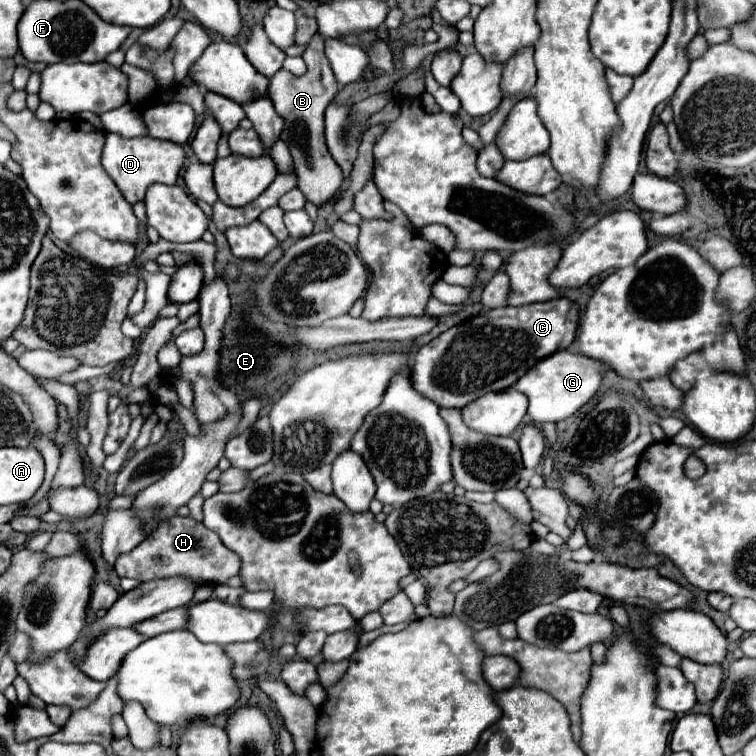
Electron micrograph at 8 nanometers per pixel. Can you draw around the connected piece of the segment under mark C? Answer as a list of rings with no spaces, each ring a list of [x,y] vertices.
[[[566,297],[484,311],[424,345],[414,357],[410,379],[416,391],[436,405],[462,409],[480,395],[512,387],[532,365],[556,351],[568,349],[576,337],[578,313],[578,305]]]

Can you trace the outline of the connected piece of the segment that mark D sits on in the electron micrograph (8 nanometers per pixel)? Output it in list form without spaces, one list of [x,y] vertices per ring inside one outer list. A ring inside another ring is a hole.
[[[114,133],[106,135],[106,145],[102,151],[102,165],[106,173],[114,179],[128,203],[144,201],[146,189],[152,183],[178,183],[178,175],[184,167],[186,151],[184,145],[172,141],[160,141],[152,137],[120,137]]]

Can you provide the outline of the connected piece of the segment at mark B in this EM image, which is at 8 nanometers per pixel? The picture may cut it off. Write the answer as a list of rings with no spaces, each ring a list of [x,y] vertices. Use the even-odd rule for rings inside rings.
[[[316,31],[316,37],[308,41],[306,51],[304,51],[304,61],[308,65],[308,71],[300,77],[280,69],[276,77],[270,79],[270,89],[268,95],[276,107],[276,111],[284,119],[284,131],[282,139],[288,141],[290,155],[294,159],[294,171],[298,175],[298,189],[304,193],[308,201],[314,205],[326,203],[330,197],[340,193],[340,185],[344,181],[342,169],[336,165],[332,155],[326,149],[324,141],[324,109],[328,103],[334,99],[338,93],[338,83],[334,79],[334,73],[330,69],[330,63],[324,55],[324,35]]]

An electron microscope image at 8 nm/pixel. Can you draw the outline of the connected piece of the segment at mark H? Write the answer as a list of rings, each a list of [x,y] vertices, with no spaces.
[[[172,517],[164,521],[156,533],[136,545],[130,553],[118,557],[114,565],[118,577],[130,577],[138,581],[152,581],[154,577],[188,577],[198,583],[226,583],[240,571],[240,557],[228,551],[220,537],[194,521],[192,517]]]

